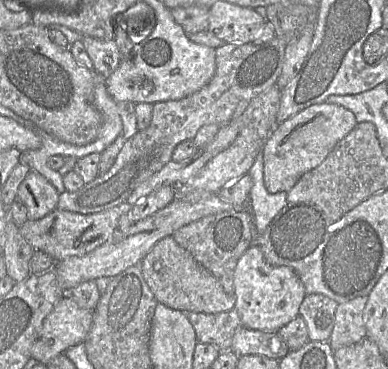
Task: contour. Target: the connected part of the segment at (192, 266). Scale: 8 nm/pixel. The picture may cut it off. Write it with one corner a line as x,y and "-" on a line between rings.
172,236
157,242
138,265
158,303
183,312
220,313
235,309
235,297
225,292
216,277
200,265

